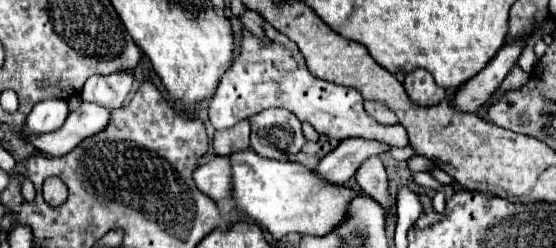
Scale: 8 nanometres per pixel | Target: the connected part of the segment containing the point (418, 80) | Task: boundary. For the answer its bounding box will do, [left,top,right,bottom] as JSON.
[404,70,446,106]

